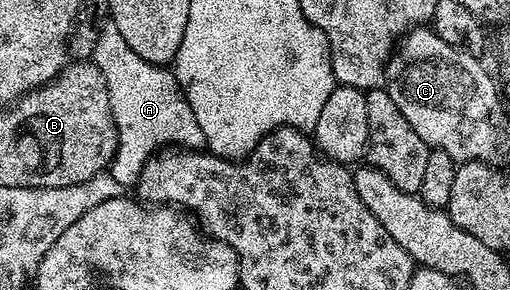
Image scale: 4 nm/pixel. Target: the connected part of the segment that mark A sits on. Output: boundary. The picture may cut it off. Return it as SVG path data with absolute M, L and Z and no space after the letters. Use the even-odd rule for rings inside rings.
M108 19L99 28L99 37L95 41L94 51L91 55L93 64L99 67L106 79L107 90L110 96L111 114L114 115L115 129L118 131L118 143L122 143L122 129L134 129L138 139L146 145L145 159L143 163L147 163L149 158L162 148L182 148L186 151L198 151L205 146L205 136L198 124L198 119L194 116L194 111L190 108L190 103L185 99L184 92L181 91L180 84L177 82L175 72L172 72L165 66L150 64L149 61L142 59L140 55L128 49L126 39L122 38L122 33L118 27L114 25L112 20ZM194 125L196 135L188 135L188 127Z

